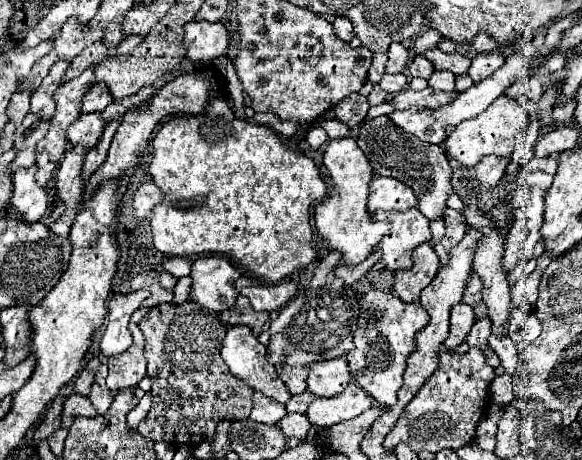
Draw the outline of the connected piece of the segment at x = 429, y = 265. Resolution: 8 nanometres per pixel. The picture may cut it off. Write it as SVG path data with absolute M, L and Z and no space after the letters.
M428 243L416 247L412 257L414 267L408 271L394 271L394 285L392 285L396 295L406 303L420 299L422 289L434 281L434 275L438 273L440 267L438 255Z

